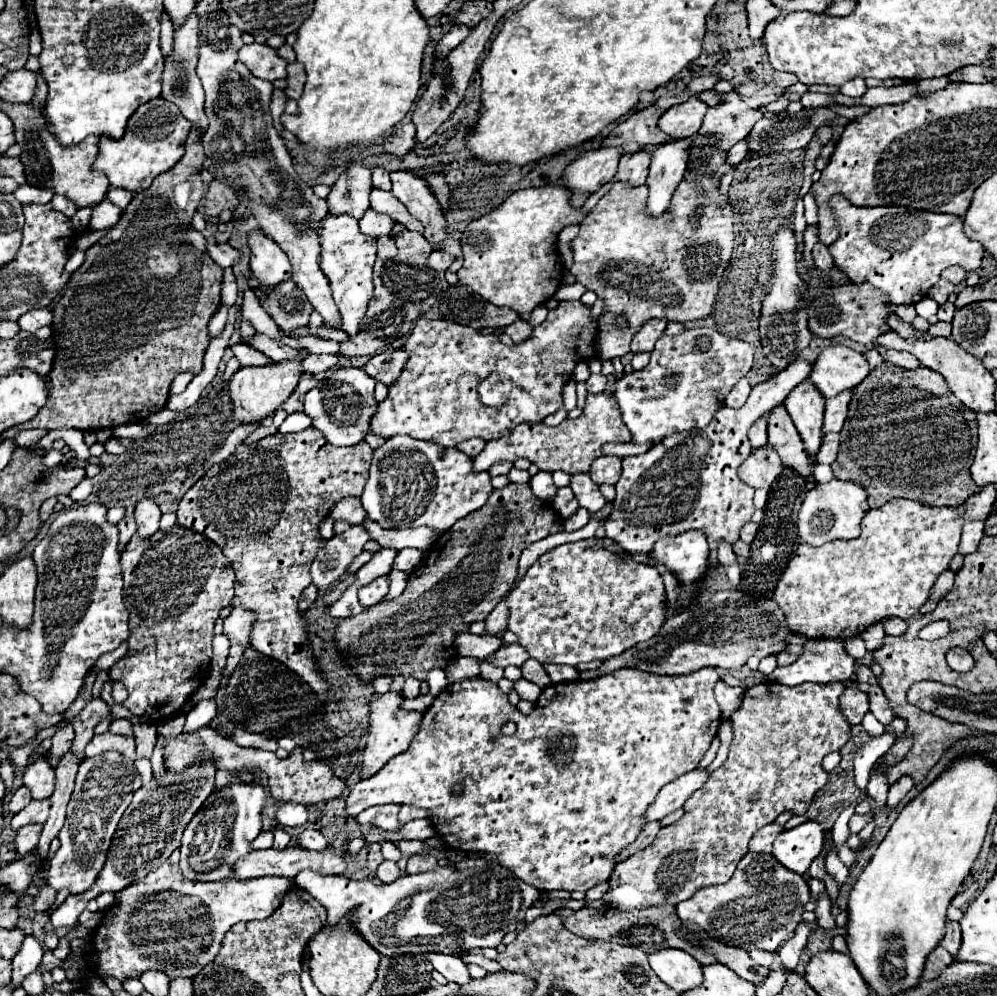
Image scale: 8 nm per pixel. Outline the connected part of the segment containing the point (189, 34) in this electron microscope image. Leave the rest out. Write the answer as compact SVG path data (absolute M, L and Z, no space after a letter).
M192 14L186 20L186 24L174 32L174 54L170 58L166 58L164 80L162 80L162 98L168 102L174 102L192 124L200 124L202 128L206 128L208 122L206 122L206 114L204 114L204 90L202 90L202 82L196 74L196 62L198 62L198 16Z

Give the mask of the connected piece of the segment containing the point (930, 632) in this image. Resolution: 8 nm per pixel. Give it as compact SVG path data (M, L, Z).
M941 620L932 622L920 630L920 638L924 640L936 640L946 636L946 626L947 625L947 635L949 633L950 627L947 621Z

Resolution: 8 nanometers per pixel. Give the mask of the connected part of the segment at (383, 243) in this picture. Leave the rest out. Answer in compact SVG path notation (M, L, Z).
M390 236L378 238L378 258L392 258L394 254L396 254L394 238L390 238Z

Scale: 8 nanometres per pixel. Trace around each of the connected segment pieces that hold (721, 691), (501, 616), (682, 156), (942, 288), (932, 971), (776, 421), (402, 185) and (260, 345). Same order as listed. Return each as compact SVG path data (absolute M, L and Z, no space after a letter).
M722 680L716 684L716 700L718 700L718 704L720 704L720 712L722 712L722 718L730 718L736 710L738 710L738 706L740 706L740 702L742 702L742 696L744 696L744 688L730 688L730 686L726 686Z
M504 600L504 602L500 602L496 608L494 608L494 612L486 618L486 634L490 634L490 636L496 636L500 630L506 630L506 626L508 626L508 616L510 616L510 606L508 606L508 602Z
M676 140L662 144L660 148L654 150L652 154L652 164L650 164L650 176L646 180L650 188L648 196L648 210L650 214L664 214L664 210L670 204L670 198L676 190L676 186L682 182L686 168L688 168L688 152L692 144L690 140Z
M940 280L932 290L930 290L930 298L934 298L938 304L944 304L948 300L948 296L954 292L954 284L952 282L946 282L946 280Z
M934 948L932 952L930 952L930 956L928 956L928 960L926 960L926 968L924 968L924 974L922 974L922 978L924 980L934 980L934 978L938 978L938 974L946 968L946 966L950 966L954 962L954 956L950 954L950 952L946 952L944 948Z
M776 406L768 414L768 444L778 450L782 462L800 476L808 478L814 474L816 462L810 462L810 454L806 454L802 438L798 438L798 430L794 430L794 422L790 422L784 406Z
M392 172L390 178L392 194L408 208L416 220L424 224L426 240L440 244L444 238L448 238L444 212L424 178L416 176L414 172Z
M254 334L252 338L246 340L246 344L252 346L254 350L266 354L268 358L272 358L272 360L276 360L276 362L294 358L294 356L298 354L296 350L292 350L292 348L286 346L284 342L278 342L278 340L274 340L274 338L270 338L270 336L264 336L264 334Z

